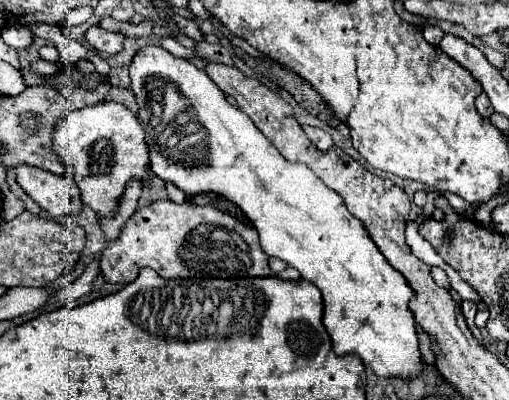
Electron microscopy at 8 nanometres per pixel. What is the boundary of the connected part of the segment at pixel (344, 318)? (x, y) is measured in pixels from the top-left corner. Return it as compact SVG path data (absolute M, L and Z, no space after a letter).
M144 46L142 50L136 52L136 56L134 56L132 64L130 64L130 78L132 78L132 92L134 92L136 104L138 104L138 114L136 116L138 116L138 120L142 120L142 126L144 126L144 132L146 132L146 144L148 144L148 152L150 152L150 170L154 172L154 176L160 178L162 182L172 182L186 196L214 192L214 194L226 198L228 202L236 204L246 214L246 218L252 222L252 226L258 230L262 250L268 256L284 260L288 266L296 268L304 280L308 280L316 288L320 288L322 302L324 302L322 322L324 322L324 326L326 326L326 330L328 330L328 334L332 338L332 350L338 356L358 354L362 358L362 362L368 368L372 368L378 376L404 376L404 378L410 378L410 376L416 376L418 372L422 372L424 364L422 364L422 358L420 358L420 352L418 352L418 336L416 336L416 328L414 328L414 314L408 308L408 300L410 300L410 296L414 296L414 292L406 284L404 276L388 264L388 260L382 256L378 246L370 240L368 232L364 230L364 224L356 216L352 216L348 212L344 200L334 190L330 190L318 176L314 176L314 172L310 172L310 168L306 164L294 164L294 162L284 160L282 154L274 148L274 144L270 144L270 140L266 136L262 136L262 132L258 132L254 122L250 122L250 118L246 118L238 108L230 106L224 92L206 76L206 72L198 70L188 60L176 58L176 56L172 56L170 52L166 52L160 46Z

